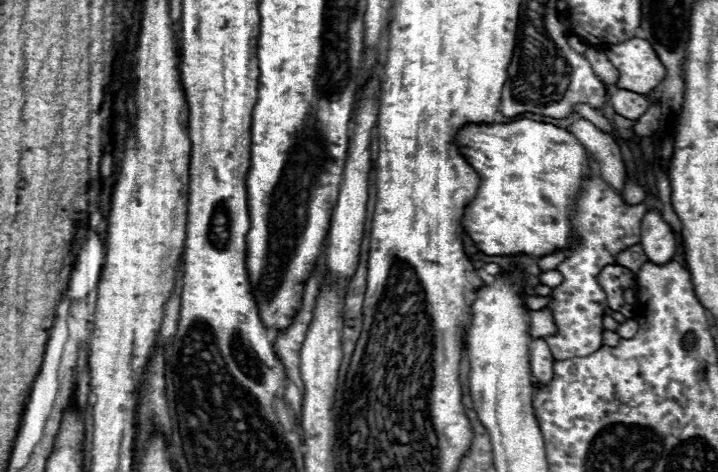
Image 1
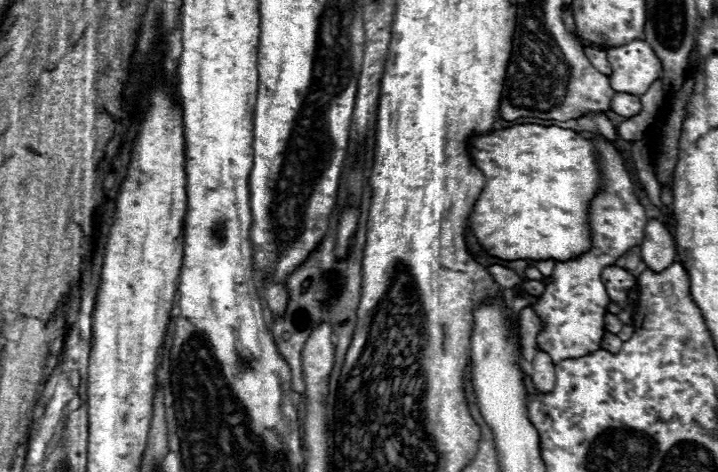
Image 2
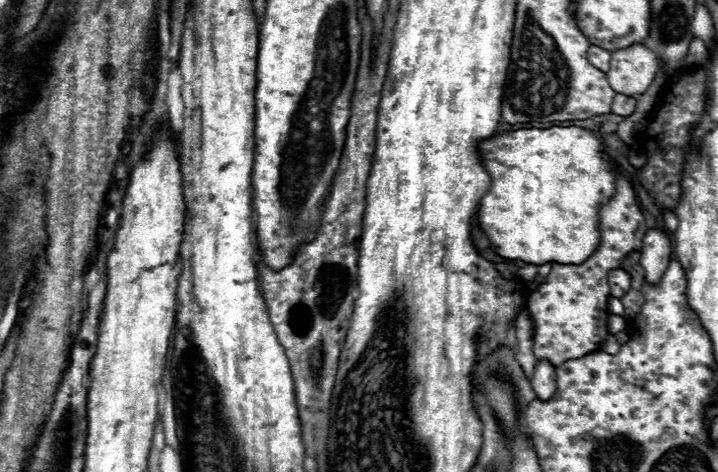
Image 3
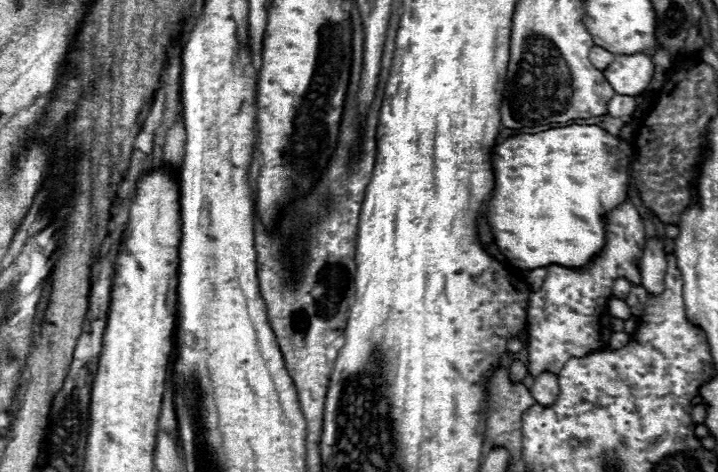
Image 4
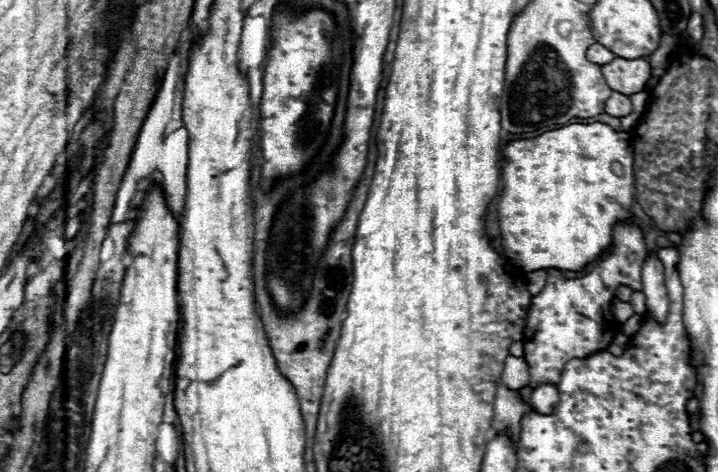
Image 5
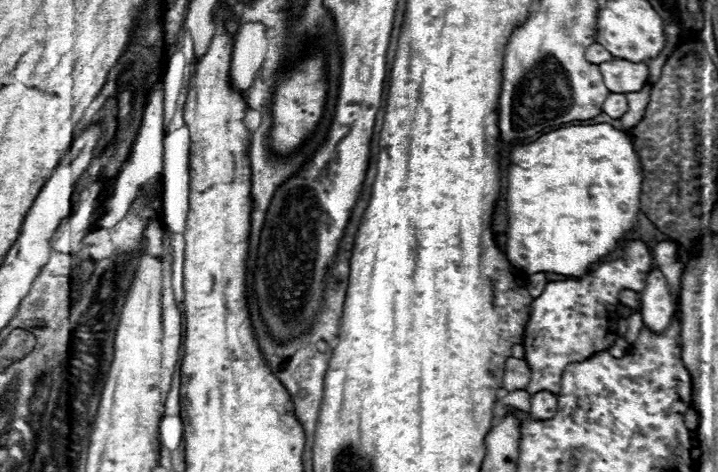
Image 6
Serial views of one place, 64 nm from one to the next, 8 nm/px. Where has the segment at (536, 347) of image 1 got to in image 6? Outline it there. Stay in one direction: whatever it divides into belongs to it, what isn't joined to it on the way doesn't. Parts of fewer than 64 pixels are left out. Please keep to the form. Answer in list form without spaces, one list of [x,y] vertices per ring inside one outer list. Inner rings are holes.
[[[538,392],[530,398],[530,416],[536,420],[548,420],[556,414],[556,396],[550,392]]]

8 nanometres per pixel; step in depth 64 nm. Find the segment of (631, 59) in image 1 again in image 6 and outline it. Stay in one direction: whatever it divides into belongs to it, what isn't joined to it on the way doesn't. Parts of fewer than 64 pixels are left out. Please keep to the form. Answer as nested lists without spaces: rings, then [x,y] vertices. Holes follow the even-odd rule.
[[[612,60],[598,64],[598,70],[602,72],[602,80],[606,88],[614,94],[628,94],[638,92],[648,82],[648,66],[636,64],[628,60]]]

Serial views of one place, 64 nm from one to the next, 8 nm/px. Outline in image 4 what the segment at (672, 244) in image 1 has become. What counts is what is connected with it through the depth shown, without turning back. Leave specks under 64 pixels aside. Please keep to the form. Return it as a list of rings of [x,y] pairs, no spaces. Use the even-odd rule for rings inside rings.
[[[654,238],[648,240],[640,264],[642,286],[650,296],[660,296],[664,292],[664,274],[666,274],[666,252],[664,244]]]

